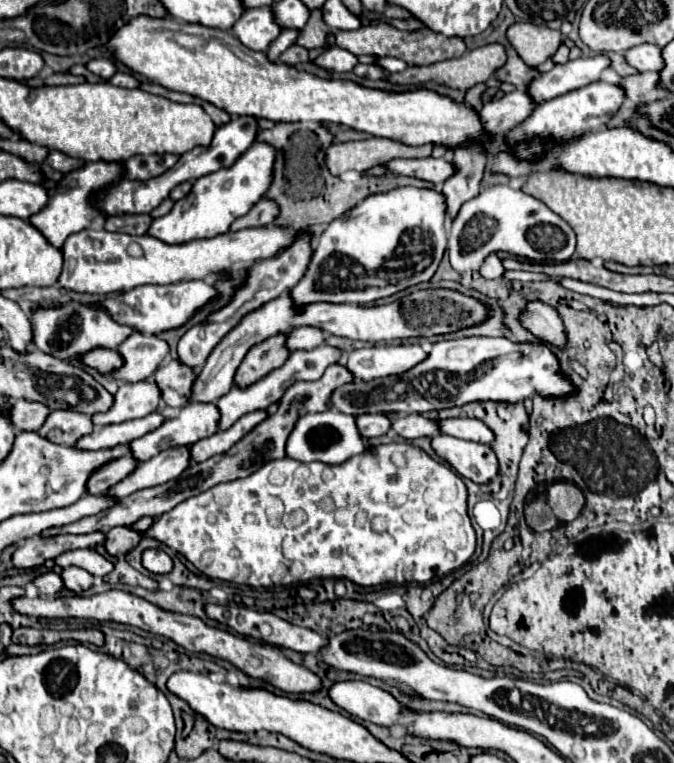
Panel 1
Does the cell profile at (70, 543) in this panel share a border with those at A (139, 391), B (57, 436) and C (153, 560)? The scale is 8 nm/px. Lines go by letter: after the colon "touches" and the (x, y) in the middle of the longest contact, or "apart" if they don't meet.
A: apart
B: apart
C: apart

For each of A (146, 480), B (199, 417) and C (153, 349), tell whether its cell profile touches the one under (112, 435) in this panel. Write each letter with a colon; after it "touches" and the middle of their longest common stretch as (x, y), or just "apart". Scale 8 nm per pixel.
A: apart
B: touches (147, 432)
C: apart

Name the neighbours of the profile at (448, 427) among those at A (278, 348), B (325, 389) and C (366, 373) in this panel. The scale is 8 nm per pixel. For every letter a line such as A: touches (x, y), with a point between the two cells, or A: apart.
A: apart
B: apart
C: apart

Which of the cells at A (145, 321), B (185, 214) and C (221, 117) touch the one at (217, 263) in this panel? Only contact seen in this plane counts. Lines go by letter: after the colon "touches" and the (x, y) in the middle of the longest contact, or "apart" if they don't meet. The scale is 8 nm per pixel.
A: touches (157, 284)
B: touches (185, 242)
C: apart

